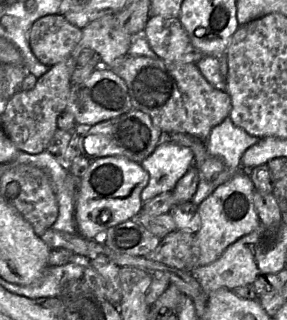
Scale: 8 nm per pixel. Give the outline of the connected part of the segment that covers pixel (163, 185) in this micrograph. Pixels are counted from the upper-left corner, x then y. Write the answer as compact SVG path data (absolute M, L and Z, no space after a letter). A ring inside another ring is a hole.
M163 139L154 152L140 163L149 174L149 183L140 195L142 202L146 203L163 193L172 192L193 161L191 148Z

